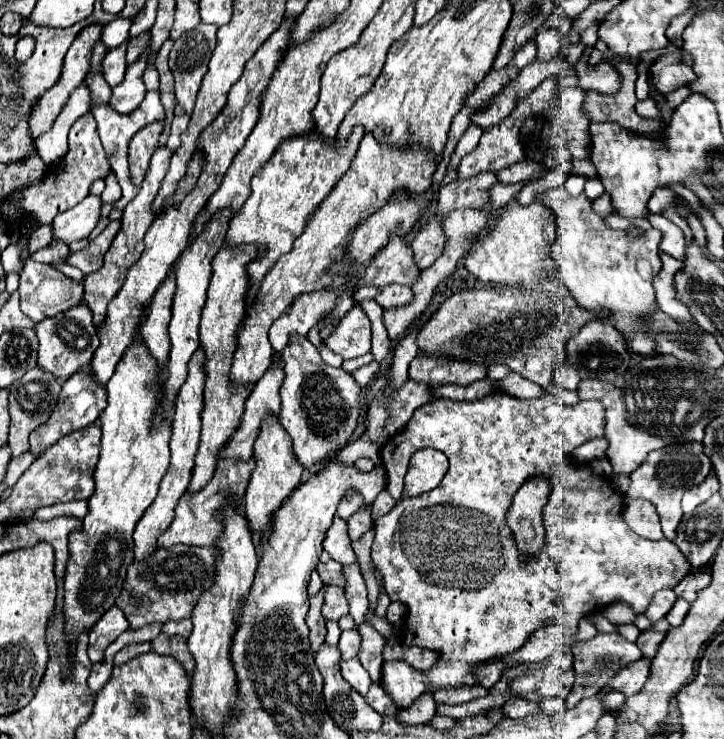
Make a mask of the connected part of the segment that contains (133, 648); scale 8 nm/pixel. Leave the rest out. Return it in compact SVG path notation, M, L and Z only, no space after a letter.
M142 643L142 645L130 645L130 647L124 647L116 653L114 657L114 663L120 665L120 663L126 663L130 659L134 659L136 655L142 655L142 653L148 653L150 651L150 643Z

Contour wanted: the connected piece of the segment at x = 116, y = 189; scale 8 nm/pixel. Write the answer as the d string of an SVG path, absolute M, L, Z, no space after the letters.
M108 175L104 181L106 181L106 189L104 189L104 193L102 193L102 201L104 201L104 203L118 201L118 199L120 199L120 185L118 185L116 177L114 177L114 175Z

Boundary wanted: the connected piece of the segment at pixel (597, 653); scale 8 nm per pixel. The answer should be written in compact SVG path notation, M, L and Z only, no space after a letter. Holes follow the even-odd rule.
M598 633L594 639L576 641L576 643L582 643L582 657L576 655L576 685L573 685L566 699L567 709L572 709L586 697L594 697L594 693L600 693L604 689L604 685L618 673L620 667L624 667L624 665L636 661L638 657L642 657L636 643L626 641L620 633L608 633L608 635ZM576 691L580 691L580 693L576 693Z

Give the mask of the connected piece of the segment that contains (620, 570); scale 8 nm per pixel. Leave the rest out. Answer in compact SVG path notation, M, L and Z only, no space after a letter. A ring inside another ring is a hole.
M496 391L496 393L490 393L478 401L450 401L450 399L434 399L430 405L422 405L422 409L416 409L412 419L406 423L406 427L396 433L394 437L390 437L382 449L380 449L380 457L382 457L382 463L384 463L384 469L386 469L386 491L396 497L396 507L386 513L384 517L380 517L376 523L374 523L374 531L376 531L376 537L374 537L374 543L372 543L372 563L376 565L378 573L382 575L382 583L384 583L384 589L388 593L388 597L392 601L398 601L398 603L404 603L406 609L408 609L408 615L406 615L406 623L404 627L400 629L400 643L404 645L416 645L416 647L424 647L424 649L434 649L434 651L440 651L440 659L436 661L433 667L428 672L416 671L406 662L403 661L387 661L382 665L382 679L380 679L380 685L382 689L386 691L386 695L392 699L392 703L398 707L398 709L406 709L410 707L420 695L424 693L436 693L438 689L444 689L444 687L472 687L472 685L478 685L476 677L474 677L474 669L476 665L480 663L488 663L492 659L502 659L514 651L518 651L526 639L530 637L530 633L534 633L536 629L544 627L544 625L550 625L550 623L568 623L570 627L578 627L578 621L592 613L592 611L602 611L604 607L608 607L610 603L618 603L618 601L624 601L632 607L632 611L636 615L644 613L646 611L646 605L650 605L650 599L656 591L662 591L662 589L674 589L686 575L692 573L692 565L690 561L684 557L684 553L668 539L660 539L660 541L650 541L650 539L644 539L644 537L638 537L628 525L626 521L622 521L622 501L626 501L626 497L602 475L596 475L594 469L588 465L588 463L582 463L578 465L574 461L574 455L572 455L572 449L576 449L578 445L590 441L590 439L598 439L598 437L604 437L604 425L606 425L606 419L604 419L604 405L600 401L578 401L576 405L568 407L564 403L560 403L554 395L546 393L542 397L536 397L536 399L530 399L530 401L522 401L518 397L510 397L508 393L502 393L502 391ZM426 447L432 447L432 449L438 449L442 451L448 461L450 461L450 469L448 473L444 475L442 483L424 493L424 495L418 495L418 497L410 497L410 499L402 499L402 487L404 487L404 475L408 471L408 461L410 457L414 455L414 451L418 449L426 449ZM564 455L564 462L554 465L556 463L556 457L562 457ZM534 475L542 475L546 477L551 484L551 491L548 497L548 503L544 507L544 527L546 527L546 545L548 545L548 559L552 561L554 569L530 569L530 559L524 559L520 557L520 553L516 551L516 543L512 539L512 533L506 525L506 513L510 509L510 501L514 497L514 493L522 487L522 483Z

